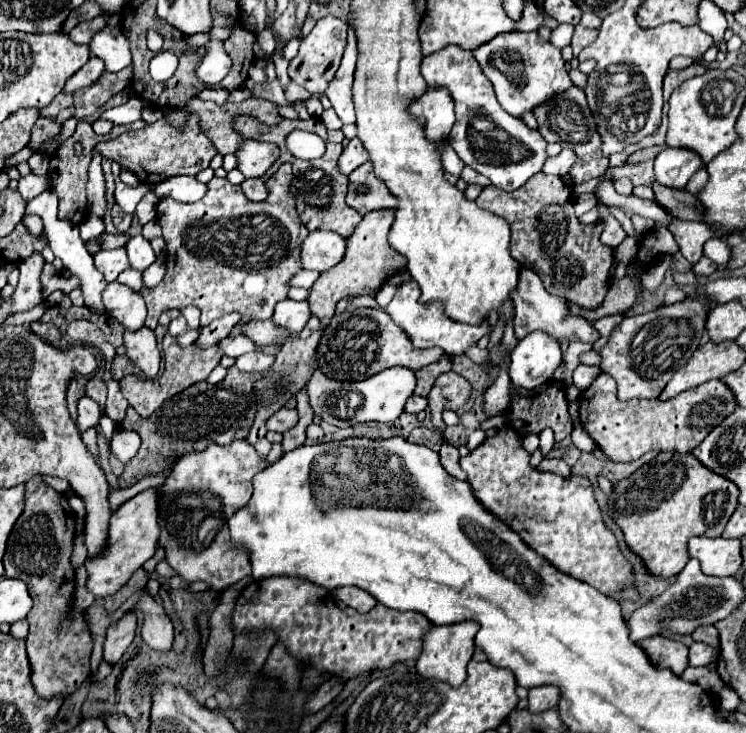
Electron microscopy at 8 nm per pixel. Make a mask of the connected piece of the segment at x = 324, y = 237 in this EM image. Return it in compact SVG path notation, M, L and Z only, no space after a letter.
M313 230L301 244L301 260L305 270L325 272L339 264L345 256L347 238L331 230Z

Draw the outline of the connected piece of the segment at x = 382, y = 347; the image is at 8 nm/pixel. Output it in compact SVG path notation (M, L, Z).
M347 308L345 312L335 314L331 322L323 328L315 358L319 370L327 378L357 382L393 366L407 366L411 370L419 370L445 356L441 348L421 350L409 342L411 340L405 330L401 330L383 308Z

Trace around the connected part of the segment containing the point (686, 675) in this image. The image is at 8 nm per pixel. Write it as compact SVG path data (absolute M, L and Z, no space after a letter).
M689 666L689 668L681 674L681 678L687 680L687 682L699 684L699 686L705 688L707 692L717 692L717 690L721 690L721 688L725 686L723 680L721 680L721 676L719 676L715 670L709 670L709 668L705 668L705 666L699 666L699 668Z

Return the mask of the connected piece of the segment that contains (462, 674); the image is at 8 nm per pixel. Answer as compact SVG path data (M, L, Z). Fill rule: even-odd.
M459 622L459 624L447 624L447 626L435 626L425 634L423 652L417 660L417 672L425 678L435 678L441 682L451 684L457 688L467 678L467 664L475 650L475 634L479 630L477 622Z

